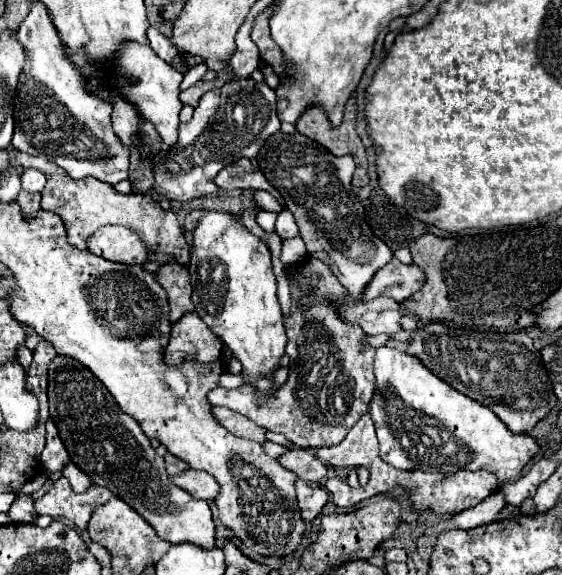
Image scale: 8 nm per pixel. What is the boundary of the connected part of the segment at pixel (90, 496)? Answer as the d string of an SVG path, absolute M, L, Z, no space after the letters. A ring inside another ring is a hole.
M58 479L54 487L36 501L36 511L40 515L50 515L50 517L66 517L70 519L78 529L86 529L86 523L92 515L92 511L106 503L110 499L110 491L106 487L94 485L88 487L84 493L76 493L68 479Z

